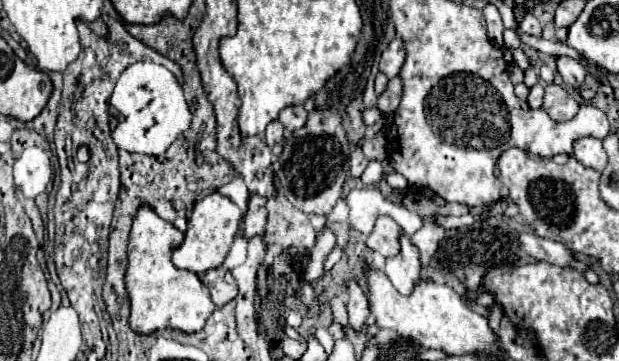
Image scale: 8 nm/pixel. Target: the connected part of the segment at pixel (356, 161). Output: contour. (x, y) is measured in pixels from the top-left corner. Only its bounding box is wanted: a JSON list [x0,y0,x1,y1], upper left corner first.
[350,146,368,178]

